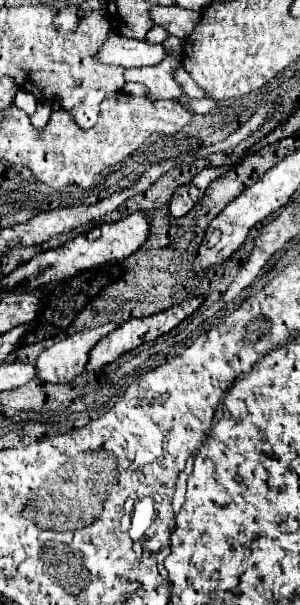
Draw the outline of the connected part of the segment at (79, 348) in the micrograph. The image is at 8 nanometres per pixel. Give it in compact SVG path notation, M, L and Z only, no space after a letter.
M110 322L94 330L84 330L40 352L40 356L34 362L36 376L42 382L50 382L50 384L72 382L74 376L84 372L86 362L88 362L88 352L96 346L96 342L108 336L116 328L118 326Z

